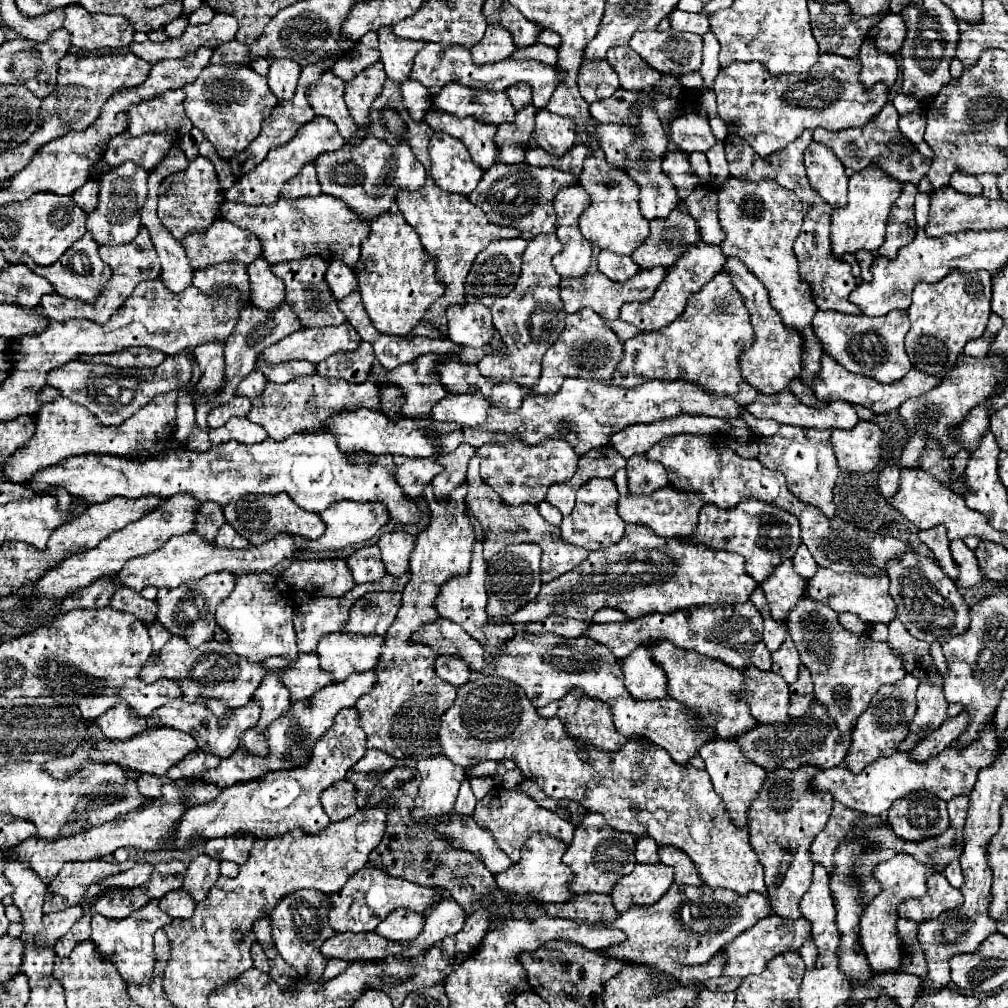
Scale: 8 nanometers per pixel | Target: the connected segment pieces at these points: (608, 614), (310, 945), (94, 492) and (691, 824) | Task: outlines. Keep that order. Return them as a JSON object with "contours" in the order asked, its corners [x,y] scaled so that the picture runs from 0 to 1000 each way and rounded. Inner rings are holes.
{"contours":[[[[595,605],[591,611],[589,611],[589,617],[621,617],[623,613],[615,607],[615,605]]],[[[296,883],[280,891],[280,895],[268,907],[270,915],[270,931],[278,948],[296,964],[298,970],[308,970],[308,974],[317,972],[321,968],[321,960],[325,950],[317,946],[319,935],[331,927],[325,917],[325,891],[315,883]]],[[[319,429],[319,431],[292,431],[284,437],[272,437],[264,435],[258,440],[238,440],[238,438],[224,438],[210,442],[206,448],[196,450],[188,446],[167,446],[159,450],[157,454],[149,454],[145,458],[135,458],[129,454],[121,452],[107,452],[107,450],[83,450],[77,454],[67,454],[65,458],[60,458],[58,462],[50,462],[50,466],[38,466],[40,470],[34,470],[30,474],[30,480],[26,480],[30,486],[36,490],[46,488],[48,484],[62,482],[67,486],[71,492],[85,494],[87,500],[97,500],[105,498],[105,494],[113,492],[123,492],[123,494],[141,494],[147,490],[153,492],[173,492],[173,490],[190,490],[198,498],[214,498],[216,502],[224,502],[228,498],[236,498],[236,494],[244,490],[280,490],[284,488],[298,504],[306,508],[317,510],[319,506],[327,504],[331,498],[337,496],[351,496],[351,498],[381,498],[385,502],[387,514],[395,516],[399,520],[409,520],[417,514],[415,502],[403,494],[391,476],[391,458],[389,452],[373,452],[369,454],[367,450],[341,450],[333,442],[331,431]]],[[[488,671],[464,677],[462,681],[454,683],[454,690],[450,700],[438,710],[437,738],[444,754],[454,760],[470,760],[482,754],[500,754],[508,752],[518,766],[528,766],[532,772],[530,776],[542,786],[544,792],[563,792],[577,798],[583,806],[597,808],[599,813],[609,819],[609,823],[629,827],[631,831],[643,829],[653,835],[653,839],[671,839],[679,843],[688,859],[692,861],[696,875],[706,881],[724,881],[732,887],[740,887],[744,883],[760,885],[758,879],[758,861],[748,847],[744,833],[742,833],[742,819],[728,819],[726,812],[716,796],[716,792],[708,786],[704,770],[700,764],[690,764],[688,760],[669,758],[667,752],[655,740],[643,734],[623,734],[617,744],[609,748],[593,746],[587,740],[577,740],[573,732],[567,732],[558,714],[544,716],[532,708],[530,698],[518,688],[518,683],[512,677],[498,675]],[[633,800],[633,806],[627,802]]]]}

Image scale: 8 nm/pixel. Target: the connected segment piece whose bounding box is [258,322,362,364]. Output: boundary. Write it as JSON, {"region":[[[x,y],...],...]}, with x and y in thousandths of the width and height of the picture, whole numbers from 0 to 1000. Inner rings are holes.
{"region":[[[345,319],[325,325],[302,325],[284,333],[280,339],[266,343],[256,353],[256,359],[276,361],[286,357],[306,357],[315,361],[337,347],[353,347],[357,339],[357,331]]]}

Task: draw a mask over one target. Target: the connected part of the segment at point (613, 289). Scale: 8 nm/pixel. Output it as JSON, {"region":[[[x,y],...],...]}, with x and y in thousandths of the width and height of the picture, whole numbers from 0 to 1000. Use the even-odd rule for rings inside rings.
{"region":[[[661,266],[635,268],[629,276],[621,278],[621,280],[607,280],[605,276],[601,276],[595,270],[579,272],[579,274],[573,274],[573,276],[558,276],[558,280],[556,280],[556,294],[558,294],[558,300],[560,300],[560,308],[563,312],[565,310],[573,310],[577,306],[587,306],[599,317],[611,317],[613,315],[613,308],[617,306],[617,302],[645,298],[659,274],[661,274]]]}

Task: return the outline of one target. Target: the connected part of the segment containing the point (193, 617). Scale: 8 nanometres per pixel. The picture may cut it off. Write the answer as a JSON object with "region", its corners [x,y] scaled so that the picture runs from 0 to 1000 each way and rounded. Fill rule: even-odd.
{"region":[[[212,567],[208,571],[202,571],[200,575],[183,577],[177,583],[159,583],[155,591],[157,617],[165,625],[169,625],[171,631],[183,631],[190,643],[196,643],[198,639],[212,633],[214,601],[230,587],[230,583],[232,583],[232,571],[228,567]]]}

